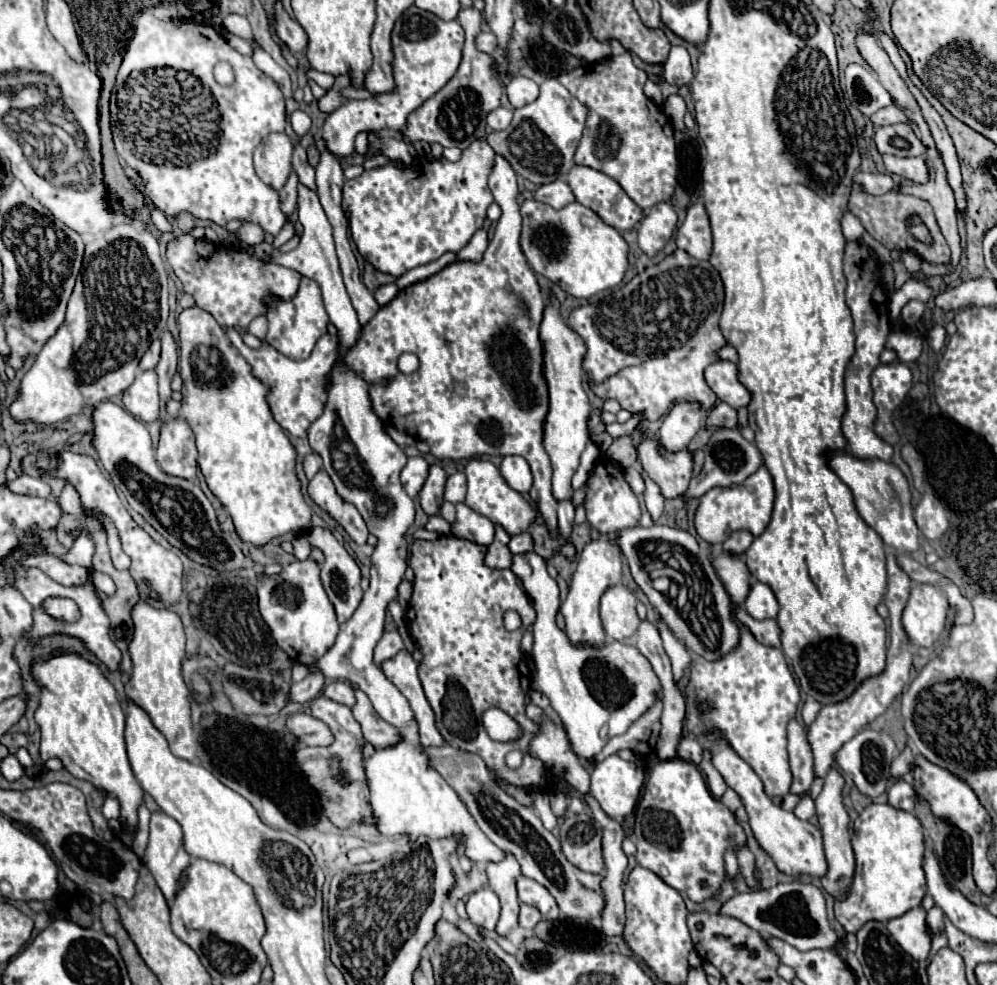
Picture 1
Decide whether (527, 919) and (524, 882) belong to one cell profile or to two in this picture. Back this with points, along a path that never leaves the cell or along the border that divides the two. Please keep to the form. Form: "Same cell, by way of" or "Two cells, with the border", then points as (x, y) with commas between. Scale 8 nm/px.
Two cells, with the border (520, 903), (526, 903), (527, 905), (532, 905), (533, 907), (536, 907), (539, 910), (539, 913), (541, 913), (542, 915), (542, 920)

